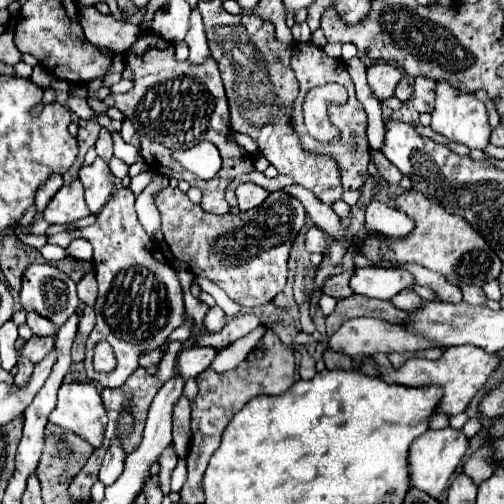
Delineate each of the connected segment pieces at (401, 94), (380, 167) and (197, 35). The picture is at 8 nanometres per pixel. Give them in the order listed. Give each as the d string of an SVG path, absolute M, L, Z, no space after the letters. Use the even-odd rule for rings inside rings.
M403 76L403 78L401 78L401 82L397 84L397 90L395 90L395 96L397 96L397 98L399 98L401 102L407 102L411 94L413 94L413 86L411 86L409 78L407 78L407 76Z
M373 150L371 152L371 156L373 156L373 164L377 166L377 172L379 172L379 176L385 180L385 182L389 182L389 184L393 184L393 186L397 186L399 184L399 180L403 178L403 174L397 170L397 166L393 166L381 152L377 152L377 150Z
M199 8L191 10L189 32L185 36L185 42L187 42L189 50L191 50L189 62L193 62L193 64L205 62L205 58L209 56L209 48L207 48L207 38L205 38L205 30L203 30L203 20L201 20Z

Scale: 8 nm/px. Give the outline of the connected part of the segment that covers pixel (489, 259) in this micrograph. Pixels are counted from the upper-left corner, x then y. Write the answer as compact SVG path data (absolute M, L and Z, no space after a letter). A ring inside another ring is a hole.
M409 190L401 194L395 200L395 208L405 212L413 222L415 228L411 230L409 236L405 238L395 238L395 236L383 236L371 232L369 238L365 238L363 246L363 256L371 262L395 262L395 264L421 264L433 272L443 274L451 284L455 286L465 286L465 284L475 284L483 286L487 280L495 280L501 274L501 260L493 254L489 254L489 246L483 242L483 238L471 228L469 222L463 222L463 218L455 214L447 214L441 206L431 204L423 194L417 190Z

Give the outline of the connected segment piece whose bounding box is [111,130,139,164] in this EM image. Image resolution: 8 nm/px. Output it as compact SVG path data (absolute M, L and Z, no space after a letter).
M113 130L113 132L111 132L111 136L113 136L113 144L115 144L115 156L117 156L117 158L121 158L121 160L123 160L123 162L127 162L127 164L137 162L137 154L139 154L139 150L137 150L135 146L125 144L125 142L123 142L123 138L121 138L121 132Z

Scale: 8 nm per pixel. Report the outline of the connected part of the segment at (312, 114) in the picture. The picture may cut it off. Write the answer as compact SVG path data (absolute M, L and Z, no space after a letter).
M325 84L307 92L303 104L305 126L315 140L319 142L339 140L341 132L329 122L327 108L329 104L343 106L345 102L347 102L347 90L343 90L339 84Z

